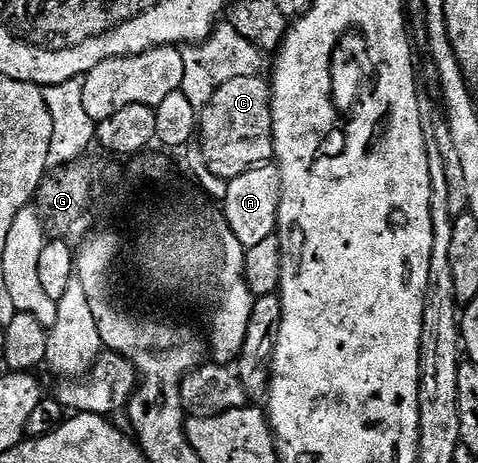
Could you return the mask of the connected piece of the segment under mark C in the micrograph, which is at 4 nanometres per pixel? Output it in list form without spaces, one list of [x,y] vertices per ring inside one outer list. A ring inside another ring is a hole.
[[[261,75],[235,77],[235,81],[219,85],[219,89],[215,89],[215,97],[211,97],[211,101],[207,101],[207,105],[200,108],[199,146],[215,177],[223,177],[228,181],[247,173],[252,167],[268,164],[273,159],[273,96],[270,84],[263,80]]]

